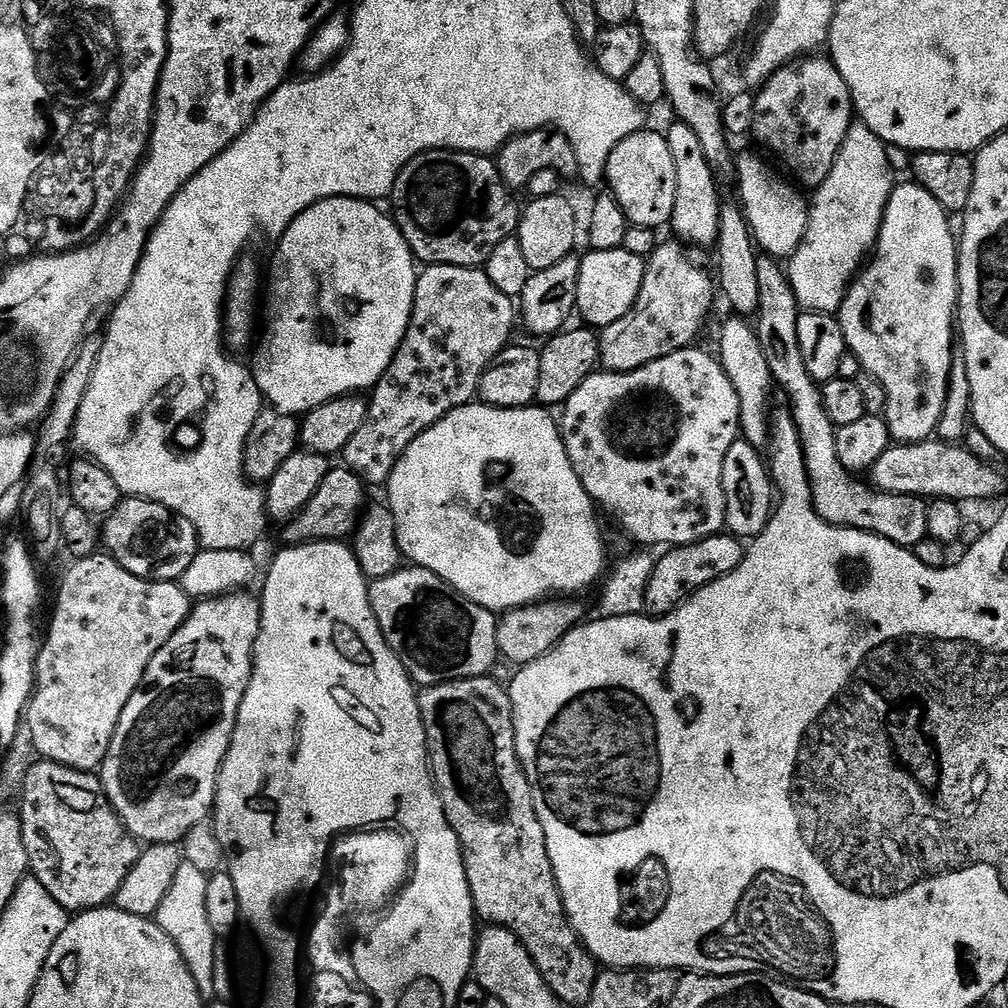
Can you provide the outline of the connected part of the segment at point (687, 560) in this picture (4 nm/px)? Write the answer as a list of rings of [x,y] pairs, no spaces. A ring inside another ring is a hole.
[[[717,534],[693,544],[669,547],[665,551],[668,553],[662,558],[660,556],[653,566],[653,574],[646,585],[644,612],[653,618],[670,615],[694,593],[702,590],[702,586],[710,586],[710,582],[733,572],[742,562],[745,551],[745,545],[731,534]]]

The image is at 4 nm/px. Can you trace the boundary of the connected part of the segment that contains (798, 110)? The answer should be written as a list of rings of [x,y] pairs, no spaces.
[[[809,54],[783,64],[760,85],[753,102],[751,135],[756,135],[762,147],[784,160],[785,166],[793,172],[791,175],[808,190],[820,188],[822,182],[830,178],[842,142],[854,123],[850,90],[831,59],[822,57]]]

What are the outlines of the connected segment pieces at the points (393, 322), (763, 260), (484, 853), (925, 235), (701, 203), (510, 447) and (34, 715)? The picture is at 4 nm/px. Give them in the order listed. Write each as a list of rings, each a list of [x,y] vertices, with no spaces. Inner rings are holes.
[[[339,196],[338,198],[326,198],[314,206],[310,206],[278,238],[280,249],[272,256],[272,269],[266,272],[266,300],[268,296],[268,325],[263,325],[262,335],[255,345],[256,361],[251,361],[252,377],[258,382],[258,390],[261,397],[271,407],[280,412],[303,414],[320,407],[321,404],[337,400],[340,396],[360,394],[365,390],[375,388],[376,384],[386,374],[398,346],[408,329],[410,314],[416,297],[416,278],[418,264],[412,255],[406,238],[400,233],[395,219],[387,211],[379,212],[375,203],[366,200],[356,200],[353,196]]]
[[[767,254],[757,255],[758,302],[760,308],[754,317],[754,327],[762,342],[762,354],[770,366],[773,381],[784,391],[788,399],[787,411],[791,412],[798,426],[800,441],[804,447],[804,461],[812,491],[812,505],[827,524],[839,528],[857,528],[870,534],[878,534],[903,548],[915,549],[918,542],[928,539],[926,530],[927,503],[919,496],[878,492],[871,483],[862,481],[838,462],[836,425],[830,422],[826,406],[822,402],[821,385],[806,370],[802,362],[802,346],[798,346],[798,318],[801,306],[796,301],[788,273],[779,259]]]
[[[491,675],[475,676],[465,680],[447,680],[444,684],[434,684],[425,687],[419,693],[420,713],[422,722],[426,730],[428,739],[428,763],[432,770],[432,779],[436,786],[436,793],[440,796],[442,806],[446,810],[446,818],[460,839],[460,848],[464,852],[464,865],[466,866],[466,878],[470,886],[472,901],[476,907],[476,915],[485,925],[505,928],[510,930],[526,946],[530,958],[534,958],[534,966],[542,974],[542,978],[550,986],[550,990],[560,999],[561,1005],[580,1004],[587,1005],[590,994],[594,990],[594,982],[598,975],[597,961],[592,959],[583,942],[578,938],[578,934],[568,921],[568,912],[564,908],[564,899],[560,897],[560,887],[556,881],[556,875],[552,869],[552,863],[546,850],[546,834],[542,830],[542,822],[536,813],[534,798],[532,797],[532,787],[524,773],[524,767],[520,764],[518,750],[516,749],[516,735],[514,734],[514,718],[512,717],[512,700],[508,696],[508,689],[502,683],[492,680]]]
[[[915,182],[907,183],[897,183],[896,187],[892,189],[892,196],[888,200],[888,205],[884,211],[884,221],[880,227],[880,237],[876,240],[874,255],[867,267],[848,285],[848,292],[844,295],[838,319],[842,326],[844,340],[848,343],[848,352],[856,355],[863,371],[869,372],[884,387],[885,408],[882,416],[888,422],[891,439],[902,444],[917,444],[918,441],[927,440],[935,433],[938,422],[942,418],[942,410],[946,406],[949,370],[952,368],[954,359],[952,340],[954,344],[954,321],[958,316],[958,297],[960,295],[960,287],[958,286],[960,261],[958,259],[958,236],[954,228],[952,232],[952,224],[948,221],[951,220],[949,213],[945,212],[944,207],[938,202],[938,198],[934,198],[934,194],[930,194],[930,190],[926,190],[921,184]]]
[[[672,122],[666,128],[670,154],[674,154],[674,170],[678,170],[678,198],[674,202],[674,214],[670,228],[676,231],[675,239],[685,245],[715,245],[718,226],[720,225],[720,206],[722,197],[716,189],[717,173],[712,171],[710,162],[706,162],[706,154],[702,151],[702,142],[694,135],[690,126]]]
[[[483,402],[464,404],[461,408],[455,408],[450,414],[446,414],[434,426],[430,426],[430,430],[418,434],[418,438],[414,438],[414,442],[406,446],[398,466],[394,466],[394,474],[390,474],[386,485],[386,503],[394,514],[394,526],[401,553],[407,559],[409,556],[412,559],[409,561],[415,567],[438,574],[438,578],[454,586],[464,597],[497,614],[524,607],[525,604],[537,603],[550,595],[576,596],[576,593],[590,587],[604,568],[606,554],[604,540],[600,537],[600,528],[596,525],[597,509],[566,454],[561,425],[557,417],[555,420],[552,415],[553,413],[543,406],[492,408]]]
[[[107,554],[82,557],[72,565],[60,584],[48,637],[39,645],[35,691],[26,709],[26,730],[28,726],[37,757],[53,760],[67,768],[77,768],[79,772],[95,773],[110,750],[126,702],[130,702],[134,690],[138,690],[154,654],[158,654],[158,650],[162,650],[162,646],[166,646],[184,625],[194,601],[179,583],[147,580],[130,574],[130,570]]]

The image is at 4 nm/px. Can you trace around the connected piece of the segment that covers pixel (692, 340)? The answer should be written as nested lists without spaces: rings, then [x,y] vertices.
[[[680,242],[661,243],[647,257],[642,278],[642,290],[634,306],[618,322],[606,326],[599,333],[599,367],[605,372],[633,372],[658,358],[666,358],[683,348],[697,343],[696,335],[708,320],[712,308],[714,280],[704,268],[699,268],[687,256],[685,245]]]

